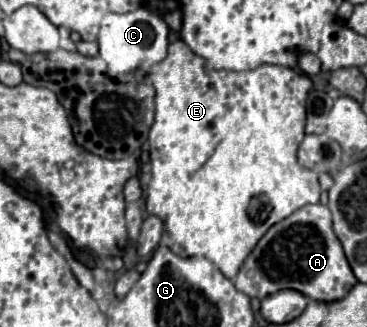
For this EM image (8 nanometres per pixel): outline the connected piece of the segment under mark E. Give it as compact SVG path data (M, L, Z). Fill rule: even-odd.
M184 41L170 43L168 57L154 67L152 81L154 81L154 123L148 134L150 138L148 141L150 141L152 179L150 179L148 191L145 192L140 201L131 205L138 205L139 207L144 202L144 206L146 207L146 211L143 212L142 210L144 217L147 214L154 214L158 215L164 221L162 243L172 253L176 253L180 257L206 257L208 261L216 263L216 267L228 279L234 279L236 273L240 271L244 259L250 255L250 251L256 247L256 243L264 237L264 233L272 225L276 225L278 221L286 219L290 213L298 211L306 203L318 203L318 199L320 199L318 173L316 171L308 171L306 167L298 165L298 161L296 161L298 143L300 143L300 139L304 139L306 101L308 101L308 93L313 89L312 81L306 75L302 75L302 73L298 73L298 71L294 71L290 67L278 67L278 65L260 65L254 71L244 71L244 73L236 73L236 71L212 71L212 69L208 69L206 61L200 59L196 53L192 53L192 49Z

